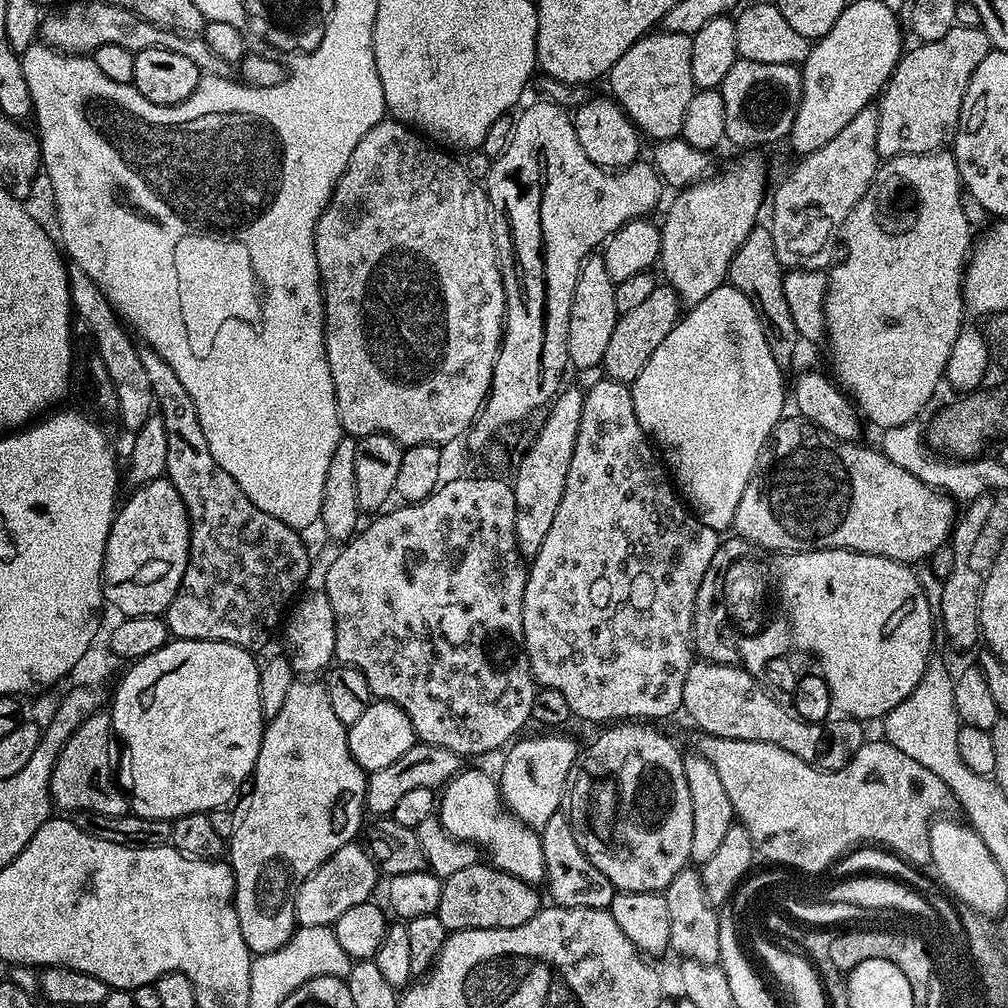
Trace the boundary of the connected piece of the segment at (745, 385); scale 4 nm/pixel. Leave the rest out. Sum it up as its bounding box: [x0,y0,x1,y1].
[630,282,786,534]

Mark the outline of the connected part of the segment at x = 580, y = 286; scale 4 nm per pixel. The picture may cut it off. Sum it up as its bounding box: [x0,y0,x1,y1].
[566,254,621,369]

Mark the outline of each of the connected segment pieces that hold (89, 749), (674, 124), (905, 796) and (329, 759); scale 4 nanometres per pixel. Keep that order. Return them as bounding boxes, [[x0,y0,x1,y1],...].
[[52,711,129,816],[606,30,694,142],[695,734,953,874],[226,678,368,954]]

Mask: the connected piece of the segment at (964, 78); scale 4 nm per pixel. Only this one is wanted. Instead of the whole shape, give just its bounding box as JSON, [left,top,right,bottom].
[878,26,993,158]

